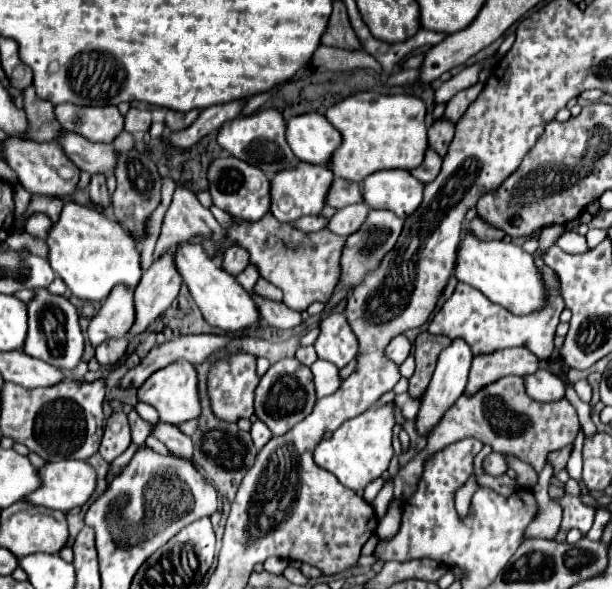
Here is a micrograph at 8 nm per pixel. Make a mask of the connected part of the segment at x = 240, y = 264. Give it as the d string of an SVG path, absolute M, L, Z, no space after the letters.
M231 244L227 250L225 250L225 258L223 258L223 268L237 276L245 266L249 264L249 252L245 248L241 248L239 244Z

